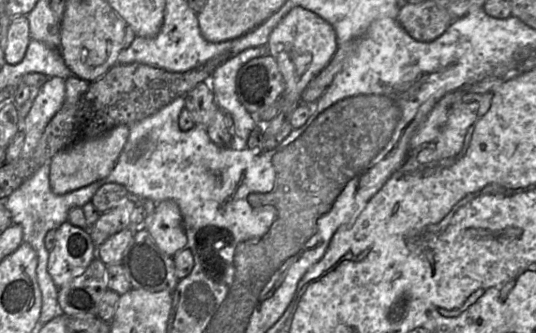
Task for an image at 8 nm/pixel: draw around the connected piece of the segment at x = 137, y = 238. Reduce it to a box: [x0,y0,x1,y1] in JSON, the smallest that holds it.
[121,229,179,298]

